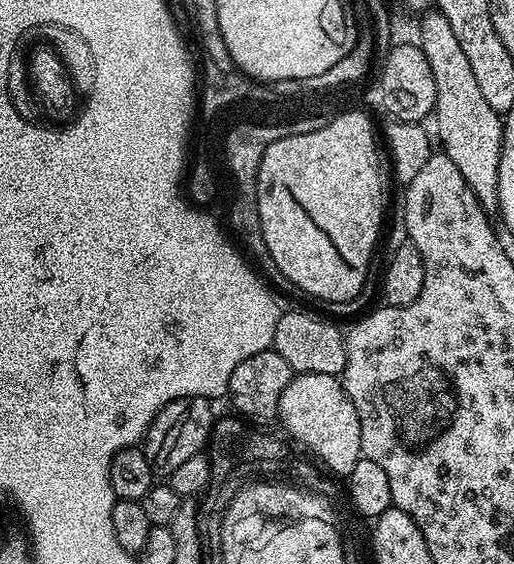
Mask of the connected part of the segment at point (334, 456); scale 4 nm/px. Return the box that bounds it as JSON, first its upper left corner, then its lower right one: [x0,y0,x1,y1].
[277,373,362,474]

